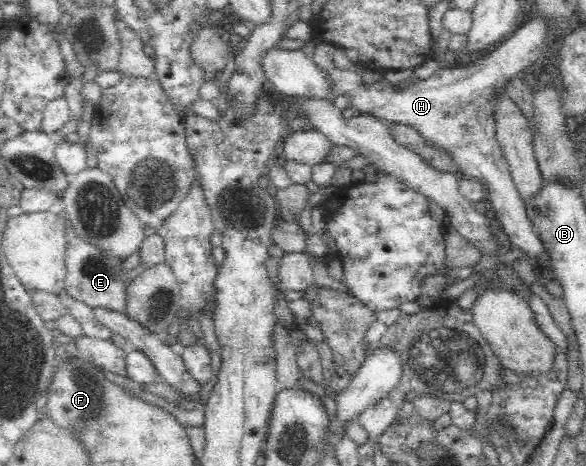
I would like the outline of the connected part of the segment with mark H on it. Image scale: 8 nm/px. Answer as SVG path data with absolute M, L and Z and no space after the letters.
M531 16L530 21L526 22L525 24L518 24L518 26L512 31L512 33L509 35L509 37L501 44L498 45L493 52L489 52L488 54L485 54L484 56L479 56L477 59L472 58L472 61L469 61L463 65L448 65L445 68L441 69L438 68L437 71L434 72L431 76L428 78L420 78L419 80L415 80L415 82L411 82L409 86L405 86L405 88L393 88L391 84L389 84L384 78L381 80L380 83L374 83L374 84L365 84L365 80L363 80L363 76L361 73L357 72L356 69L352 66L350 68L341 68L338 67L335 64L334 59L334 48L333 45L330 43L320 43L317 44L314 47L311 47L311 55L312 55L312 61L313 64L321 71L321 74L323 75L323 78L326 80L326 84L328 84L328 90L330 93L330 96L332 98L339 98L339 96L343 96L343 98L347 98L349 100L349 106L357 112L357 114L365 114L365 115L371 115L375 118L381 119L382 121L386 122L386 124L396 123L396 124L402 124L403 126L408 126L409 128L415 129L421 137L423 137L423 140L427 141L429 145L433 145L433 147L437 147L439 151L445 153L447 157L451 157L453 159L453 163L455 164L455 167L457 167L457 174L458 175L464 175L465 177L475 177L481 179L483 181L483 186L485 188L488 188L488 194L489 194L489 200L491 201L490 205L488 206L490 214L496 218L499 223L502 225L504 232L508 235L509 240L513 245L515 245L515 248L519 248L525 252L525 256L527 261L532 264L535 268L535 271L539 271L540 269L537 267L539 264L539 256L541 256L541 253L544 251L543 241L541 240L541 233L539 233L539 229L533 225L533 222L529 219L529 216L526 212L526 206L521 201L521 198L519 197L519 193L517 191L517 188L515 187L515 184L512 180L512 175L510 174L510 167L505 155L505 152L503 149L501 149L501 146L499 145L499 142L497 141L497 104L500 103L501 98L503 96L507 96L507 86L511 84L511 80L515 80L515 78L519 78L519 76L524 75L524 73L527 71L528 68L531 68L537 60L539 60L539 56L541 56L542 50L544 48L544 38L546 37L546 26L544 25L544 22L540 20L540 18L536 18L534 16Z

